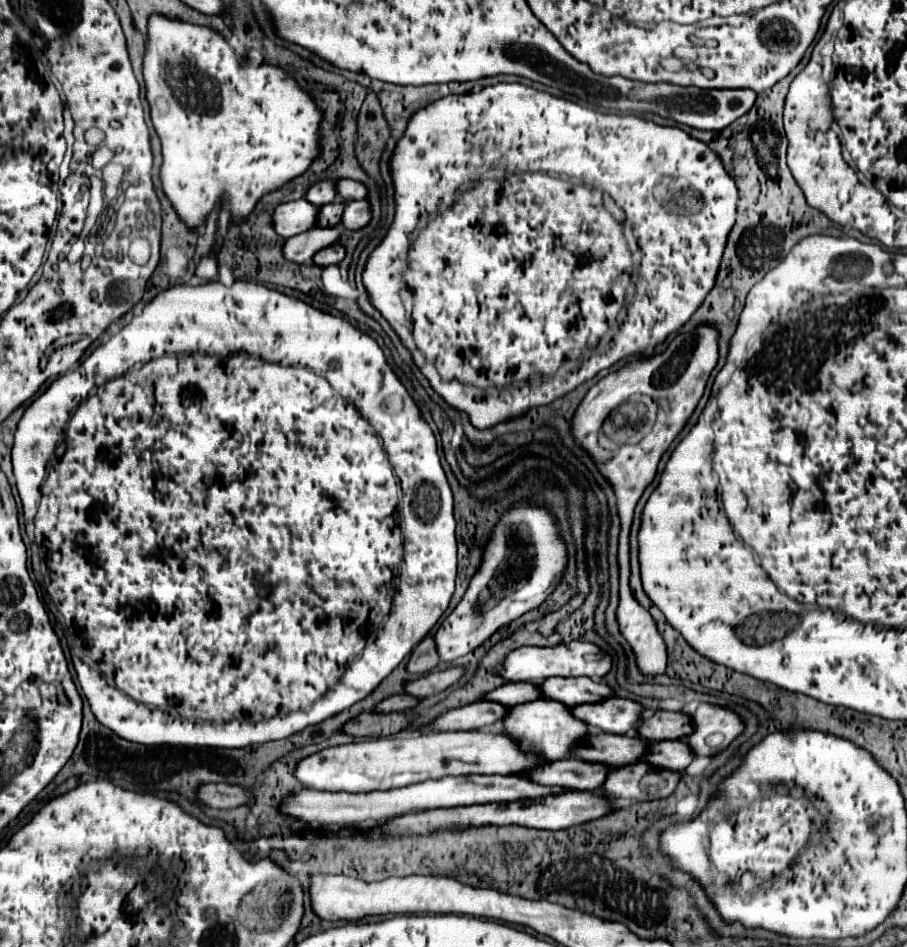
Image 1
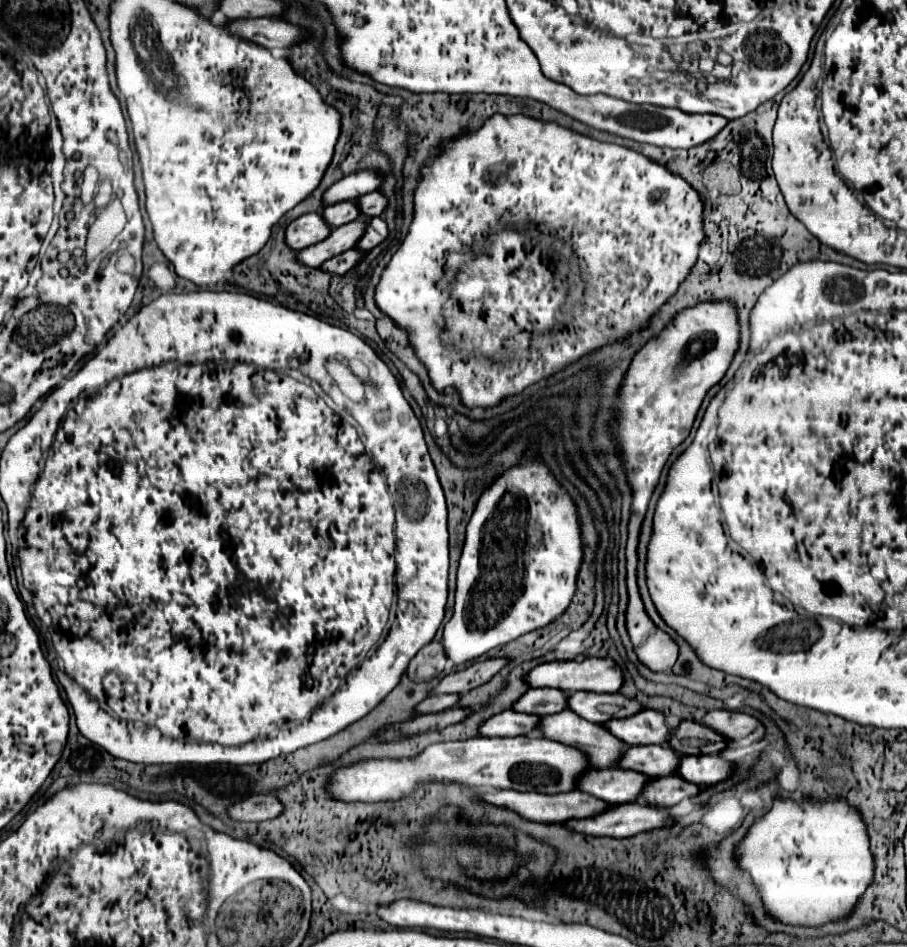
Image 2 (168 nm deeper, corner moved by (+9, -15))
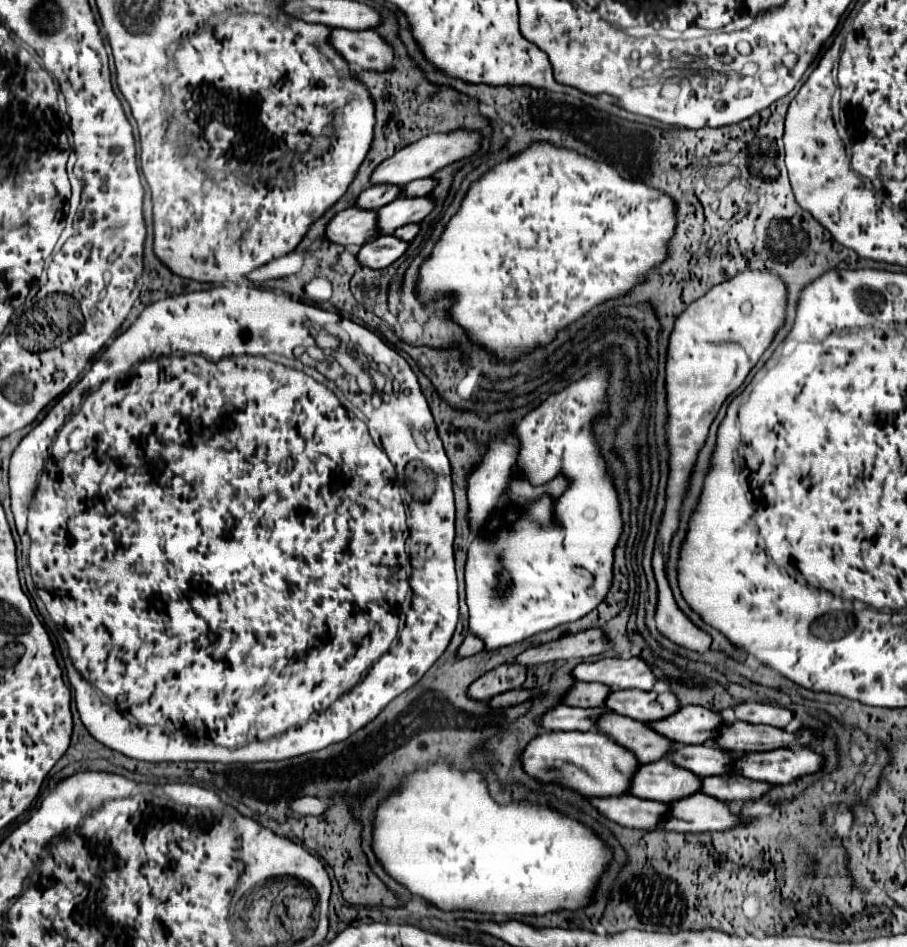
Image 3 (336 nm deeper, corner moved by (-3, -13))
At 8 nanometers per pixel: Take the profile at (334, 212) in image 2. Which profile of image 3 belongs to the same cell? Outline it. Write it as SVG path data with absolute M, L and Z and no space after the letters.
M371 186L359 194L355 206L361 210L379 210L385 204L393 202L399 196L399 192L401 188L397 186Z

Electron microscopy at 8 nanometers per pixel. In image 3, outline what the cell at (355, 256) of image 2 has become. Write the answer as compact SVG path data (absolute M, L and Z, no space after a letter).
M377 236L373 242L365 242L357 252L357 262L371 270L381 270L393 264L403 252L407 244L393 236Z

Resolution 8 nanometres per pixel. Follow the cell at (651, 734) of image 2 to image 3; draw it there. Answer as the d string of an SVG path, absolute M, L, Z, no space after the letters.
M681 706L669 718L649 722L657 734L665 734L665 738L677 744L705 744L717 738L721 724L723 718L719 714L701 706Z

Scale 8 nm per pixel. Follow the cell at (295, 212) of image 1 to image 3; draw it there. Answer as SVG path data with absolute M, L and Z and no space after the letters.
M347 208L335 214L325 226L325 238L341 246L361 246L365 240L375 238L377 212L365 212L359 208Z

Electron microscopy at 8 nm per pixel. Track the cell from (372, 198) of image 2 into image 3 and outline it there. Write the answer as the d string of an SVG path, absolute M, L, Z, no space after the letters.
M425 178L425 180L413 180L409 184L405 184L401 188L401 196L405 198L417 198L417 196L425 196L431 188L435 186L435 182L431 178Z

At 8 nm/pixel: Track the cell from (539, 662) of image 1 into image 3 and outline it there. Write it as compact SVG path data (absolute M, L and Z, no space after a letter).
M605 658L597 662L581 662L575 666L571 676L579 682L605 684L611 690L651 690L657 682L657 676L641 658Z

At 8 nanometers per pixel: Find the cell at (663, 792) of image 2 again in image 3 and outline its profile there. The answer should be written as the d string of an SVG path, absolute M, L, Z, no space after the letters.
M735 774L701 778L701 792L717 800L751 800L763 796L769 788L771 784L767 782L753 782Z

